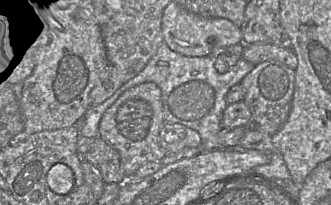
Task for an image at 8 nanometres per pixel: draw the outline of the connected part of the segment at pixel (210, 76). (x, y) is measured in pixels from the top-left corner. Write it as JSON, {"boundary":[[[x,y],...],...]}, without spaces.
{"boundary":[[[163,41],[141,72],[118,88],[104,102],[88,109],[80,123],[80,136],[99,137],[99,123],[104,112],[121,94],[136,85],[153,82],[161,90],[164,121],[189,127],[200,134],[203,142],[207,141],[210,137],[216,136],[222,129],[221,121],[223,112],[227,107],[226,95],[229,89],[241,83],[253,67],[253,64],[241,58],[229,71],[219,73],[211,56],[184,56],[172,51]]]}

